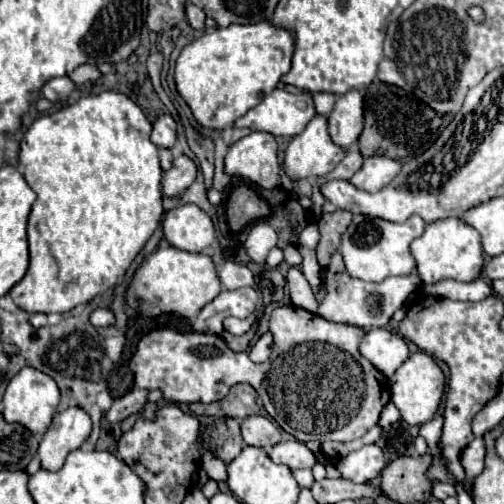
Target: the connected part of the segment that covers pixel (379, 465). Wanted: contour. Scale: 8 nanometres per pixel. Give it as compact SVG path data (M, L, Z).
M364 445L358 451L348 453L344 459L338 461L338 469L344 479L354 483L368 483L374 477L380 475L380 471L386 467L384 451L376 445Z

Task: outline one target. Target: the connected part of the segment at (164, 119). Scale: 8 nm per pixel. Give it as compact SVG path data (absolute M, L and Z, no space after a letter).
M160 115L154 123L152 143L160 149L172 149L176 141L176 121L170 115Z

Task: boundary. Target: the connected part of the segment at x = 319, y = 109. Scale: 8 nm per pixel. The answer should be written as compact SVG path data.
M312 93L312 101L318 115L328 115L334 107L334 95L332 93Z

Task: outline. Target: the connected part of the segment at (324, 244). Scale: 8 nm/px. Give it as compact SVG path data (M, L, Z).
M338 209L334 213L324 213L320 217L318 227L320 227L320 233L322 233L322 239L318 243L316 255L318 255L318 263L322 267L328 267L330 257L340 247L340 237L346 231L350 221L352 221L352 213L350 211L342 211L342 209Z

